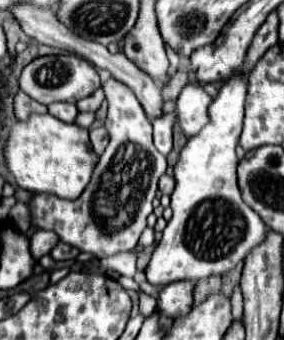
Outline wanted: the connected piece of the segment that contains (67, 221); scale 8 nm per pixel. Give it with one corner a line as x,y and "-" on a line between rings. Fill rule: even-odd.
113,77
107,79
101,89
109,105
105,127
111,141
93,171
91,183
75,201
35,193
29,207
37,229
55,231
63,243
79,251
89,251
95,257
109,257
135,247
139,235
147,227
149,213
153,213
151,201
155,199
157,181
165,173
167,161
151,143
151,121
137,103
135,93

